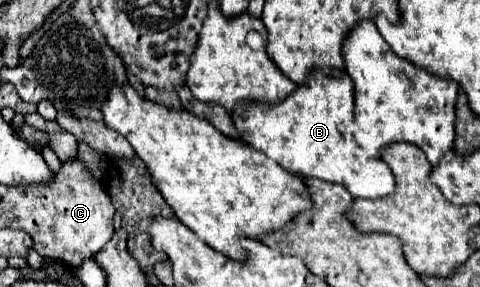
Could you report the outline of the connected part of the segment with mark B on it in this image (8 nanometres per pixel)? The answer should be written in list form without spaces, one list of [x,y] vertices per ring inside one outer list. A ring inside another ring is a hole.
[[[347,73],[337,75],[313,75],[309,79],[309,87],[297,87],[297,93],[289,95],[283,103],[265,105],[265,103],[241,103],[235,107],[233,123],[241,137],[263,151],[269,159],[277,161],[281,167],[293,173],[303,173],[305,177],[315,177],[329,183],[343,185],[355,199],[383,199],[395,193],[395,177],[391,175],[389,165],[381,159],[369,159],[359,143],[353,137],[353,109],[355,109],[355,95],[353,95],[353,81]]]

